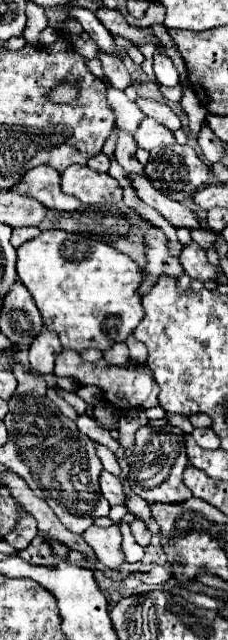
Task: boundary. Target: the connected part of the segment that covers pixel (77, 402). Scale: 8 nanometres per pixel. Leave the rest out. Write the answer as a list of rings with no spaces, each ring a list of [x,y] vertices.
[[[61,391],[61,397],[77,411],[77,415],[83,415],[85,413],[85,409],[87,409],[87,403],[79,397],[79,395],[75,395],[75,393],[69,393],[69,391]]]

